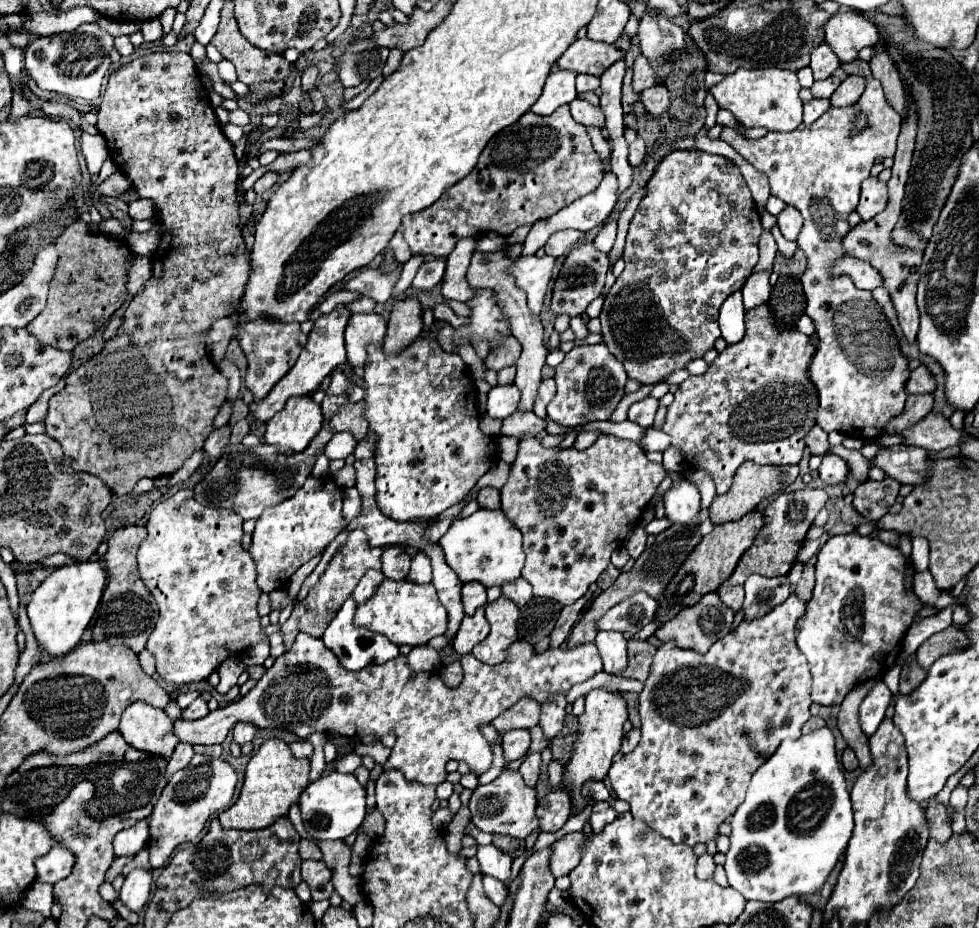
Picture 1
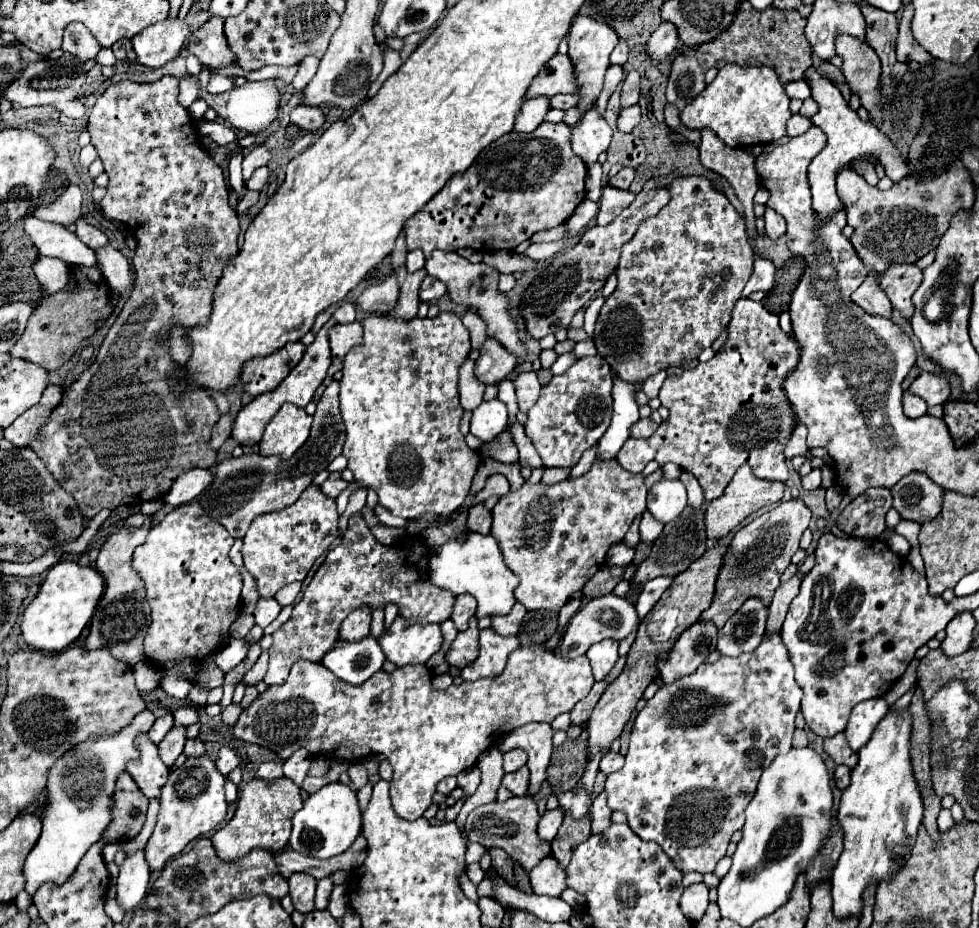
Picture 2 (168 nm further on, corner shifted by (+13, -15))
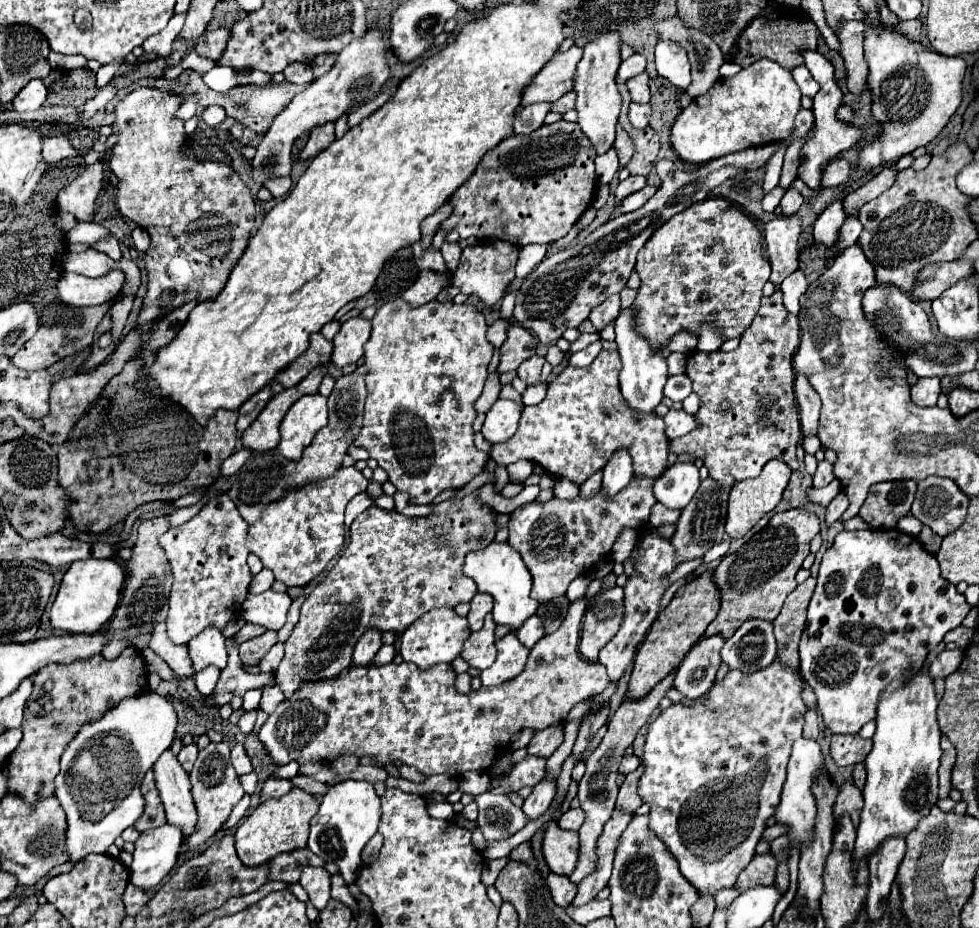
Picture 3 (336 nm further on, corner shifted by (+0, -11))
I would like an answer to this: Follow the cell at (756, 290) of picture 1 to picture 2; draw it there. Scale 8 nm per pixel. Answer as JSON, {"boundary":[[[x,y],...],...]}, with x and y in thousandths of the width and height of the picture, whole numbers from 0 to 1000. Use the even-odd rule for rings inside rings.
{"boundary":[[[772,277],[770,292],[768,292],[768,296],[758,314],[758,320],[764,320],[770,314],[787,314],[791,307],[791,294],[793,294],[793,290],[791,290],[789,281]]]}

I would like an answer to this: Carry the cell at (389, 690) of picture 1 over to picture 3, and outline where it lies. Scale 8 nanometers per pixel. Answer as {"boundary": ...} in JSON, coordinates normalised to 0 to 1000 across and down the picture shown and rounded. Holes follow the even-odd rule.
{"boundary":[[[589,645],[581,652],[581,661],[577,665],[577,669],[573,671],[573,676],[563,682],[563,684],[557,684],[544,699],[542,699],[542,706],[540,706],[540,712],[534,721],[532,727],[528,727],[526,732],[514,736],[514,738],[508,738],[508,740],[491,740],[489,745],[481,745],[479,749],[471,749],[467,742],[465,742],[465,723],[459,714],[446,714],[442,717],[440,721],[428,721],[424,714],[395,714],[395,717],[381,717],[381,719],[356,719],[352,721],[344,732],[336,732],[336,734],[320,734],[320,736],[309,736],[307,738],[307,745],[303,745],[303,749],[299,749],[299,753],[295,755],[289,755],[279,770],[275,770],[275,777],[267,783],[265,788],[265,796],[267,801],[271,803],[271,807],[275,807],[275,816],[281,820],[281,824],[291,824],[291,822],[297,822],[297,820],[303,820],[305,824],[309,822],[338,822],[342,820],[344,816],[348,814],[365,814],[365,816],[381,816],[383,818],[383,824],[397,824],[397,822],[403,822],[403,820],[410,820],[412,824],[422,824],[426,827],[434,837],[440,837],[440,835],[446,835],[446,833],[453,833],[453,835],[465,835],[465,837],[471,837],[475,831],[497,831],[502,827],[502,822],[508,818],[508,805],[510,807],[516,807],[520,803],[520,796],[524,790],[532,788],[532,786],[544,786],[544,788],[551,788],[551,786],[557,786],[565,779],[571,779],[571,777],[577,777],[579,768],[583,766],[585,760],[589,760],[591,755],[598,755],[610,747],[616,747],[618,740],[620,740],[620,725],[618,725],[618,719],[614,719],[612,714],[602,714],[593,708],[589,695],[591,695],[591,678],[593,678],[593,667],[596,667],[596,661],[598,661],[598,645]]]}

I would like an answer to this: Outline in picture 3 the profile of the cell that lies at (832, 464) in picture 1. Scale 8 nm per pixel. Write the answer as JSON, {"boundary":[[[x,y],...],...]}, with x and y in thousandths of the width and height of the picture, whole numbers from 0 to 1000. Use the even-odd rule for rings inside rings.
{"boundary":[[[839,497],[832,512],[830,512],[830,525],[843,525],[853,516],[851,512],[851,501],[847,497]]]}

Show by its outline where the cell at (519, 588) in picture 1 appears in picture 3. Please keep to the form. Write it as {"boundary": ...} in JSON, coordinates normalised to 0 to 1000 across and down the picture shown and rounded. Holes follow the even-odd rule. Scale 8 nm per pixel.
{"boundary":[[[544,663],[544,665],[540,665],[540,667],[536,669],[536,676],[532,676],[532,680],[526,680],[526,682],[528,682],[530,691],[532,691],[538,699],[544,699],[544,695],[557,684],[557,678],[555,678],[553,667],[551,667],[549,663]]]}

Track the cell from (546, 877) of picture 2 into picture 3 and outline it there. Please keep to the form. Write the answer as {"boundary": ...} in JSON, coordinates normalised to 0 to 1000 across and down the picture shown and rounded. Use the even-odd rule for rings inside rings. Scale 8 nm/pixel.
{"boundary":[[[561,941],[559,954],[561,954],[561,958],[563,958],[565,971],[567,971],[571,977],[581,975],[581,973],[585,971],[587,962],[589,962],[589,956],[581,949],[581,945],[575,945],[575,943],[569,943],[569,941]]]}

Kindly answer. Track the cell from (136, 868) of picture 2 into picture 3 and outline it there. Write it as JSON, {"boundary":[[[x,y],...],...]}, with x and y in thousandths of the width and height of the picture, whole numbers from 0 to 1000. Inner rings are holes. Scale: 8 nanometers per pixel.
{"boundary":[[[169,887],[166,891],[146,895],[142,904],[138,906],[138,919],[136,919],[136,930],[134,930],[134,952],[144,956],[146,960],[156,960],[158,956],[162,956],[162,952],[179,934],[181,923],[185,919],[185,911],[187,911],[187,900],[185,900],[185,891],[181,889]]]}

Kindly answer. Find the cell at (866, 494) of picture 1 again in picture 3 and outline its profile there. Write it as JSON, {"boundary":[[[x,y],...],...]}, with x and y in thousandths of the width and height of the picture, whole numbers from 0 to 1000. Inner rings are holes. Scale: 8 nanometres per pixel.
{"boundary":[[[908,518],[890,525],[877,557],[892,570],[912,570],[931,548],[937,518]]]}

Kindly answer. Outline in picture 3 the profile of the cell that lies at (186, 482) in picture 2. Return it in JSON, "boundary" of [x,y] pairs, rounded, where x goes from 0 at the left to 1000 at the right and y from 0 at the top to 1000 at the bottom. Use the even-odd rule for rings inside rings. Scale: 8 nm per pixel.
{"boundary":[[[246,484],[246,486],[238,488],[238,490],[228,499],[228,514],[238,512],[252,495],[254,495],[254,486],[252,486],[252,484]]]}

